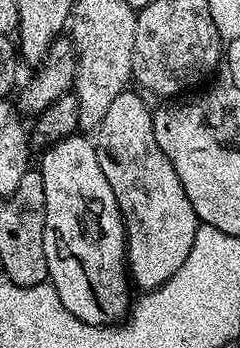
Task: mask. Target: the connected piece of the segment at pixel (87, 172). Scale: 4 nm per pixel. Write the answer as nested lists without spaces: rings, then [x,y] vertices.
[[[71,135],[49,146],[41,154],[42,182],[44,183],[44,259],[48,259],[48,281],[53,285],[60,303],[89,325],[112,325],[121,322],[131,312],[132,281],[126,260],[126,222],[116,203],[112,183],[104,179],[98,151],[86,135]]]

